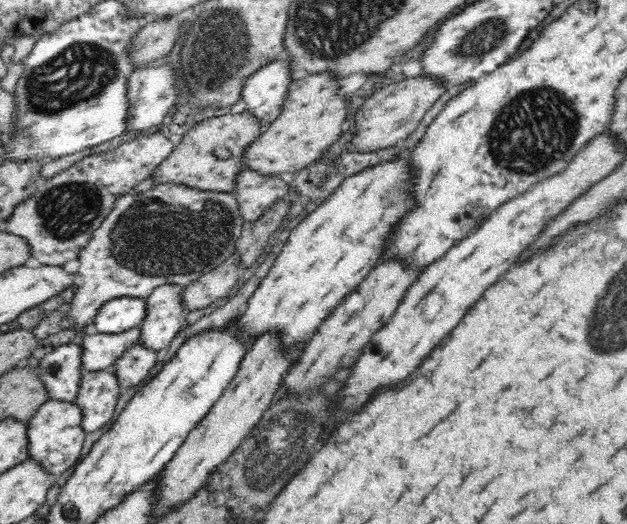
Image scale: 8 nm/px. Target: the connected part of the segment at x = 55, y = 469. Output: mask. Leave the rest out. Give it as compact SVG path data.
M48 401L42 404L26 424L26 459L36 461L48 475L61 476L80 458L85 435L80 420L82 412L76 404Z

